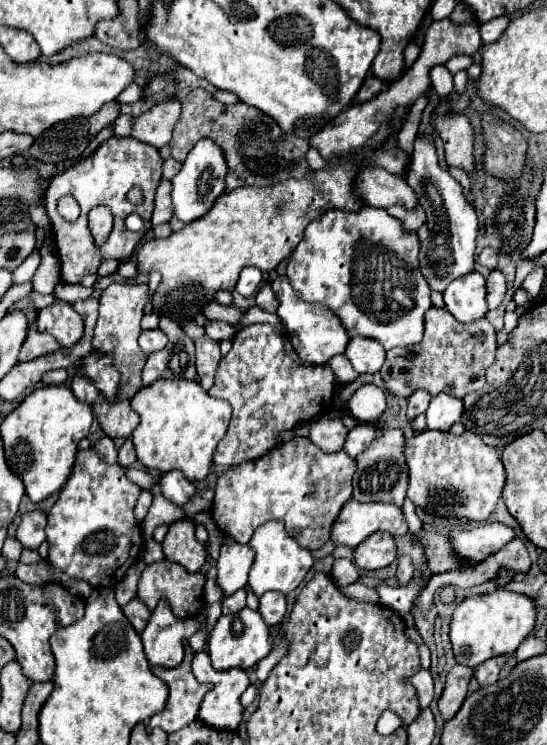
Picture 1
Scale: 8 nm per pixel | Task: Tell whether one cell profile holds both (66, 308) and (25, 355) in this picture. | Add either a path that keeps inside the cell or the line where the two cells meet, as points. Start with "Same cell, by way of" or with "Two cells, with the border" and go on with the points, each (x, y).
Two cells, with the border (35, 325), (41, 333), (48, 333), (55, 337), (62, 345), (62, 348)

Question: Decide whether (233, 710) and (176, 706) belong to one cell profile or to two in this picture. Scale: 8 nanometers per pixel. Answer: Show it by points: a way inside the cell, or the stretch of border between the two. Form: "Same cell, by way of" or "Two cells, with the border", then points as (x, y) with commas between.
Two cells, with the border (194, 653), (192, 672), (195, 679), (199, 683), (212, 686), (211, 691), (205, 695), (201, 703), (198, 718)

